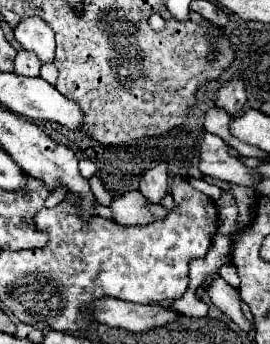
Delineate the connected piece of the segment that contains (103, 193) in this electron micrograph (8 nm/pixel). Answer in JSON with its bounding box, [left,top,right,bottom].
[89,175,113,207]

